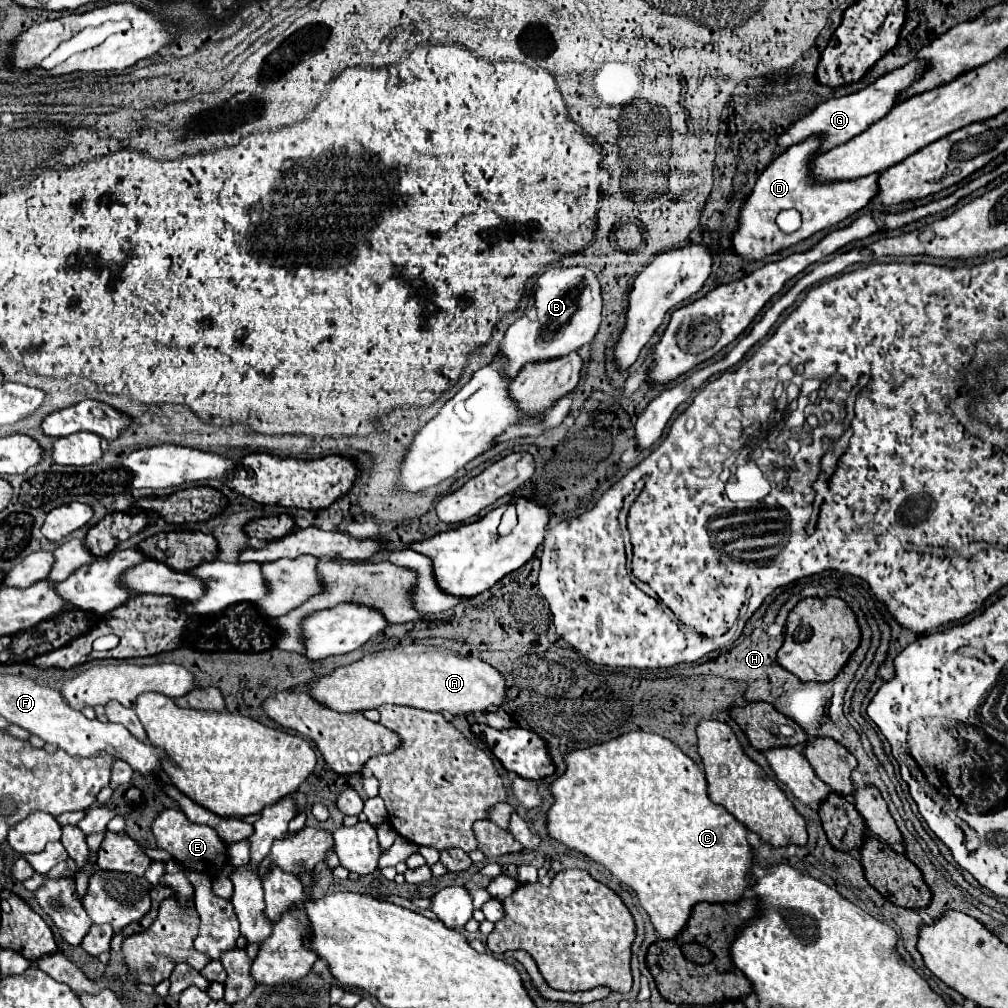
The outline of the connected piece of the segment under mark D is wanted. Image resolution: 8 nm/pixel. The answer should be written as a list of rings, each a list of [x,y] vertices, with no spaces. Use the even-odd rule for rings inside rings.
[[[807,137],[801,143],[791,145],[761,173],[761,177],[757,179],[751,195],[747,197],[741,209],[739,229],[733,235],[733,249],[743,259],[749,259],[749,261],[763,259],[765,255],[791,247],[825,227],[837,225],[845,217],[865,207],[871,201],[871,197],[879,193],[879,183],[877,183],[879,173],[859,177],[853,181],[815,181],[811,177],[811,163],[817,159],[821,143],[823,143],[823,137]],[[783,209],[797,209],[803,217],[801,229],[795,231],[793,235],[781,233],[781,229],[775,223],[777,213]]]

